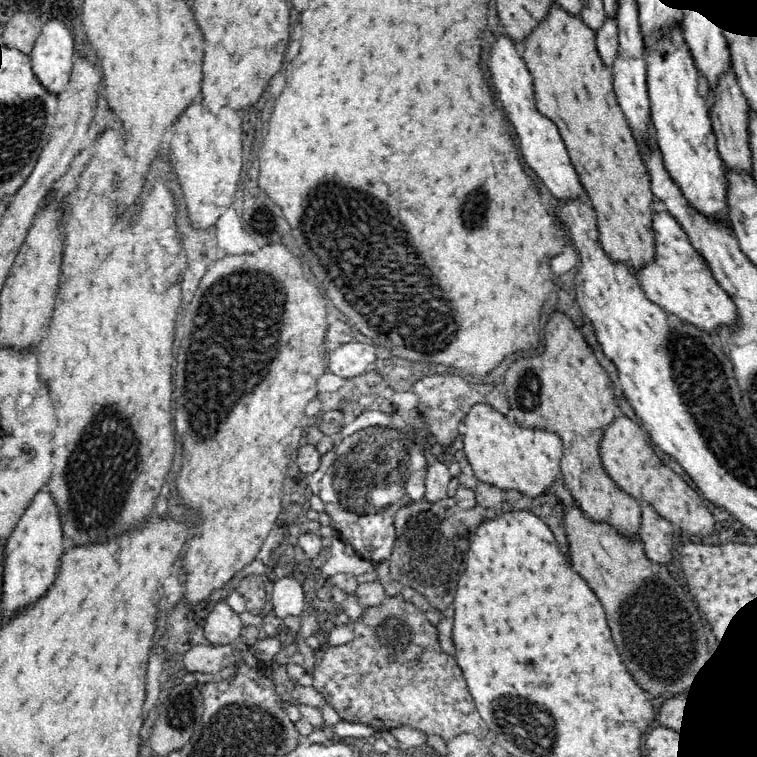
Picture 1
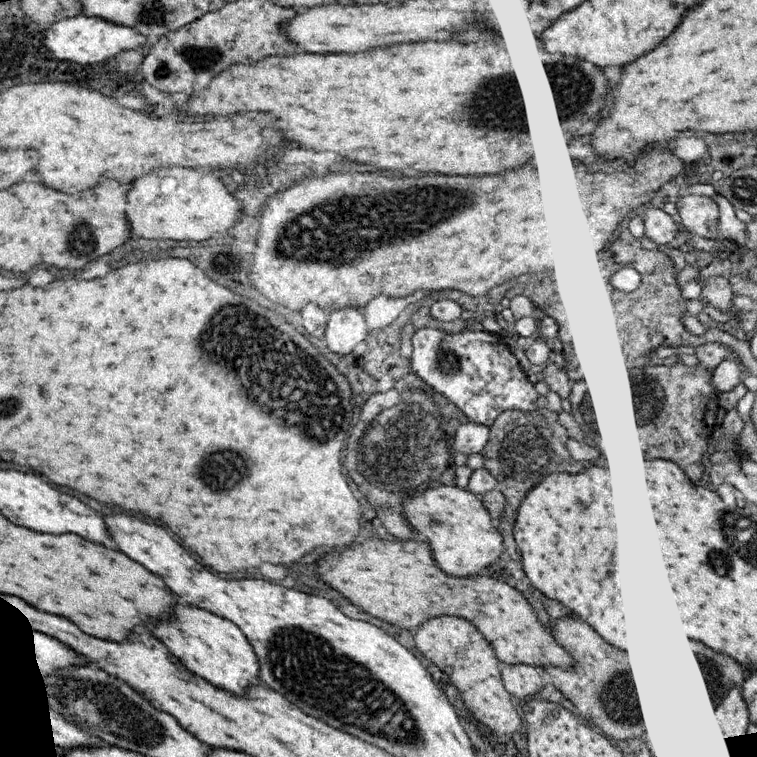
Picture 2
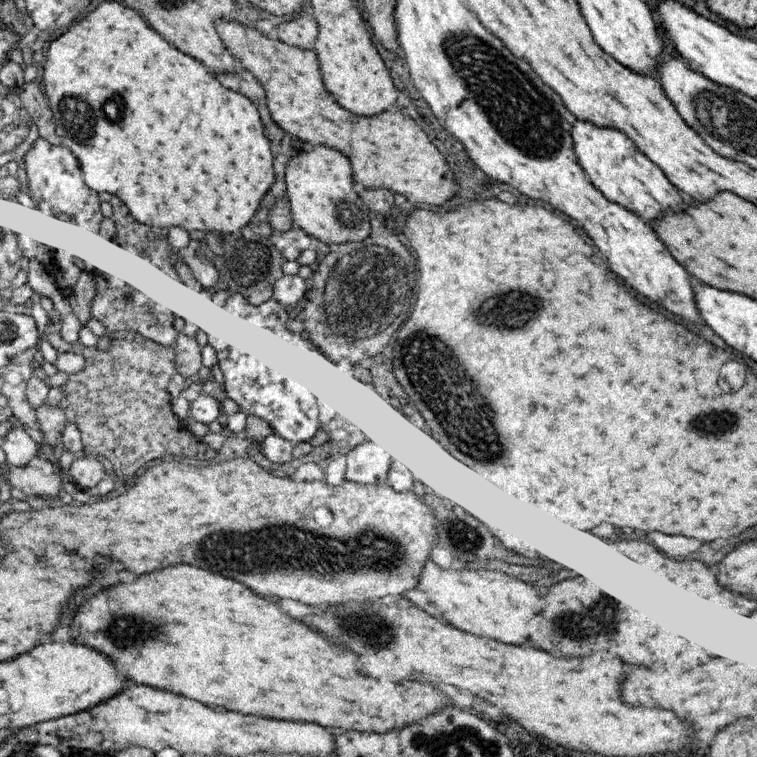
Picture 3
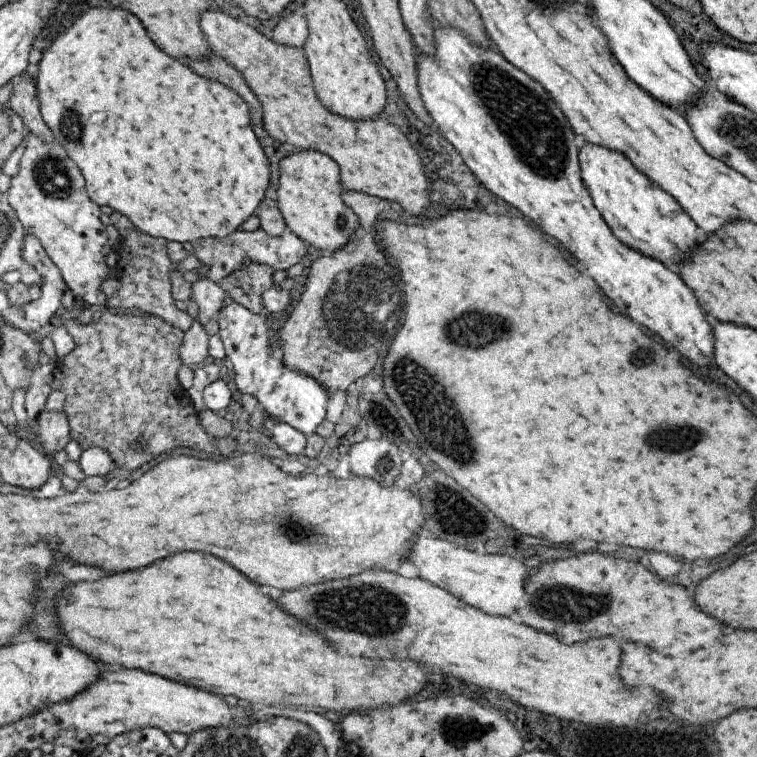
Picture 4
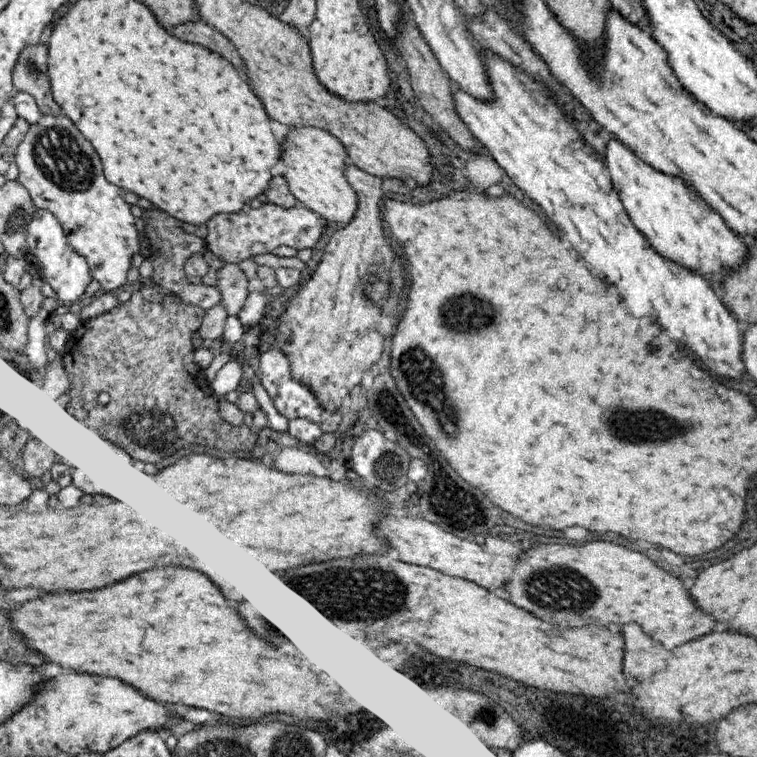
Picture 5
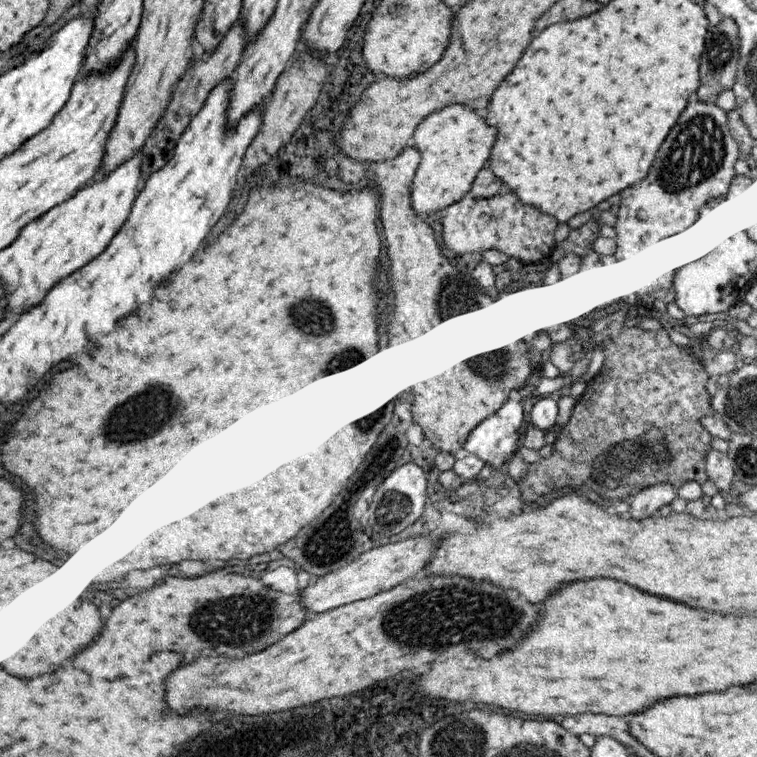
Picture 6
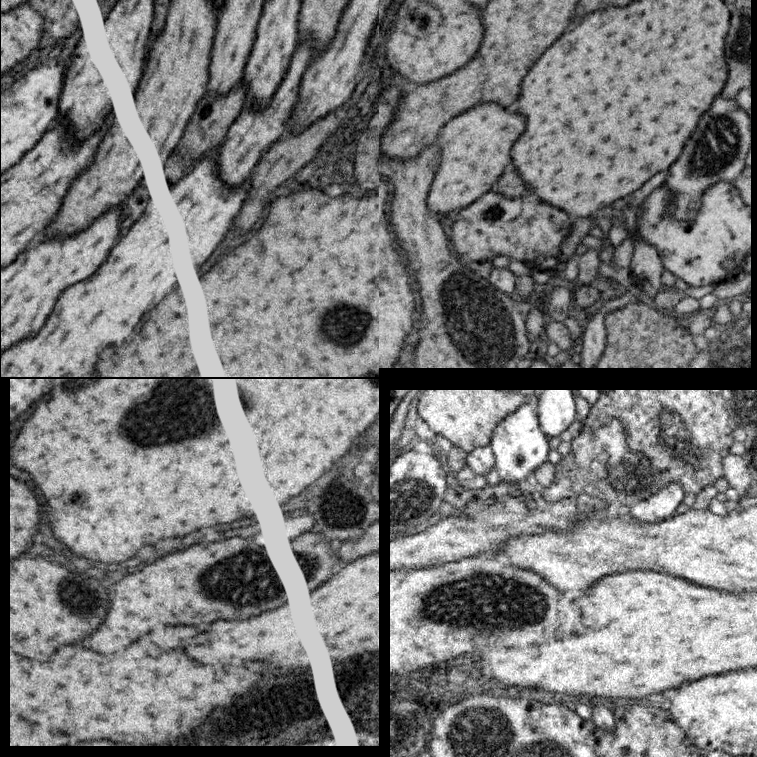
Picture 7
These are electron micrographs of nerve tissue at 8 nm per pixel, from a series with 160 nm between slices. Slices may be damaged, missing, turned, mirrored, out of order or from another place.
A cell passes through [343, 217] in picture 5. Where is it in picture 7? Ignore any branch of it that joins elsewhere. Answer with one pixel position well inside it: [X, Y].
[476, 145]

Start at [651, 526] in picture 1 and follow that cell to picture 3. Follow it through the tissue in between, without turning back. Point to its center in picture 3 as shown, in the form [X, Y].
[301, 32]

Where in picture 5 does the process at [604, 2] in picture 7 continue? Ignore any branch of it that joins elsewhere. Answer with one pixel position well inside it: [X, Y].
[197, 32]

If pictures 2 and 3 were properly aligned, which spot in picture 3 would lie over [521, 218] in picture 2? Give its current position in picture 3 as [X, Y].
[179, 517]

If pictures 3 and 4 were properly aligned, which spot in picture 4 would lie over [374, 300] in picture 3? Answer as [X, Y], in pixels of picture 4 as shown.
[366, 315]

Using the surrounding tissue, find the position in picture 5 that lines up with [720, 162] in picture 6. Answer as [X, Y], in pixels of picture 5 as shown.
[38, 164]

